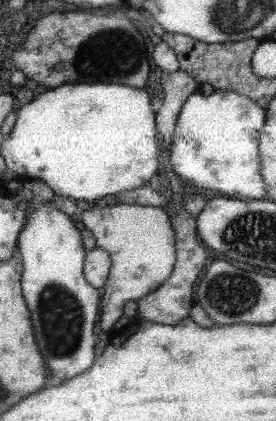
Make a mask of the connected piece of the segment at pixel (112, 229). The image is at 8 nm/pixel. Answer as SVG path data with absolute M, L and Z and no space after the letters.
M118 202L103 208L81 206L78 210L80 222L96 239L96 248L104 250L112 260L106 283L101 288L99 318L99 330L110 334L112 326L123 315L127 300L138 300L153 293L170 276L174 266L174 230L162 207Z

